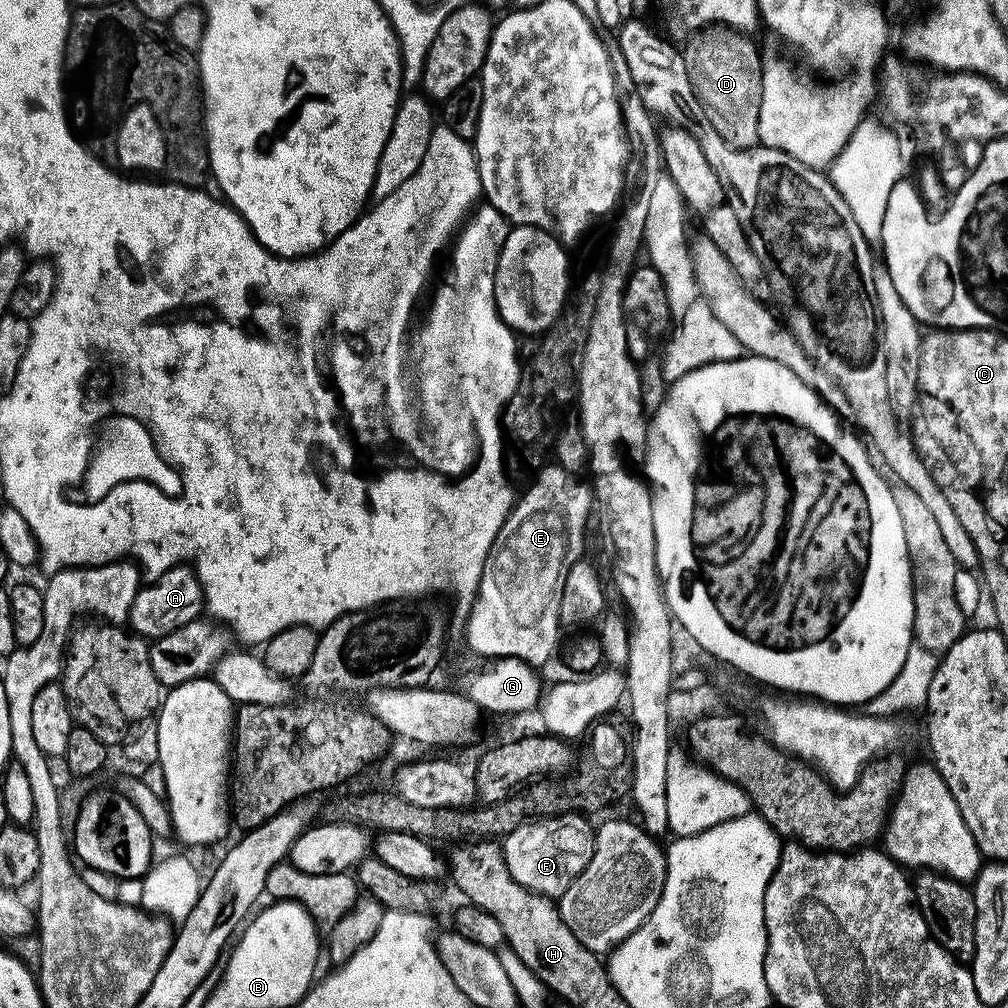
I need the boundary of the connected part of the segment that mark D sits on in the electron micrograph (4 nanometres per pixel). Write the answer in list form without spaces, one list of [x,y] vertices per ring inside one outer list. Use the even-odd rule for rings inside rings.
[[[715,24],[695,32],[685,41],[681,51],[695,100],[702,107],[710,126],[721,135],[724,142],[736,149],[753,148],[759,143],[758,110],[761,108],[764,60],[752,41],[749,35]]]

